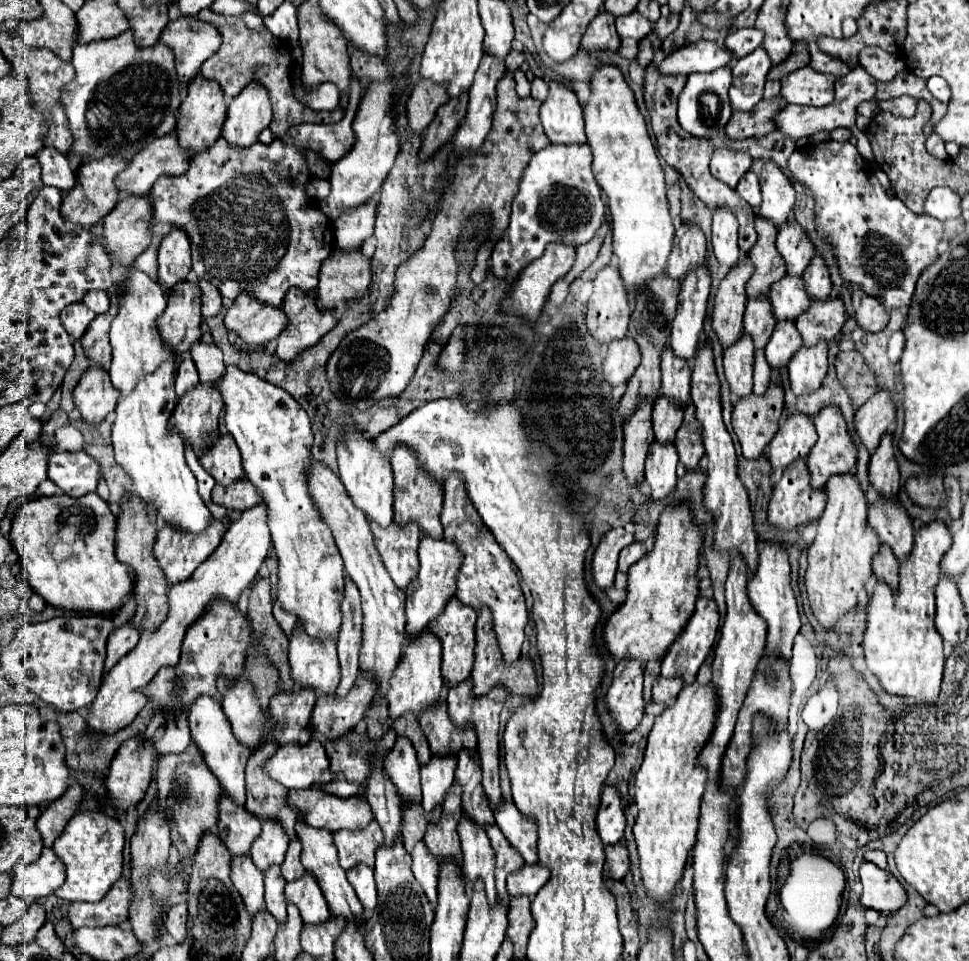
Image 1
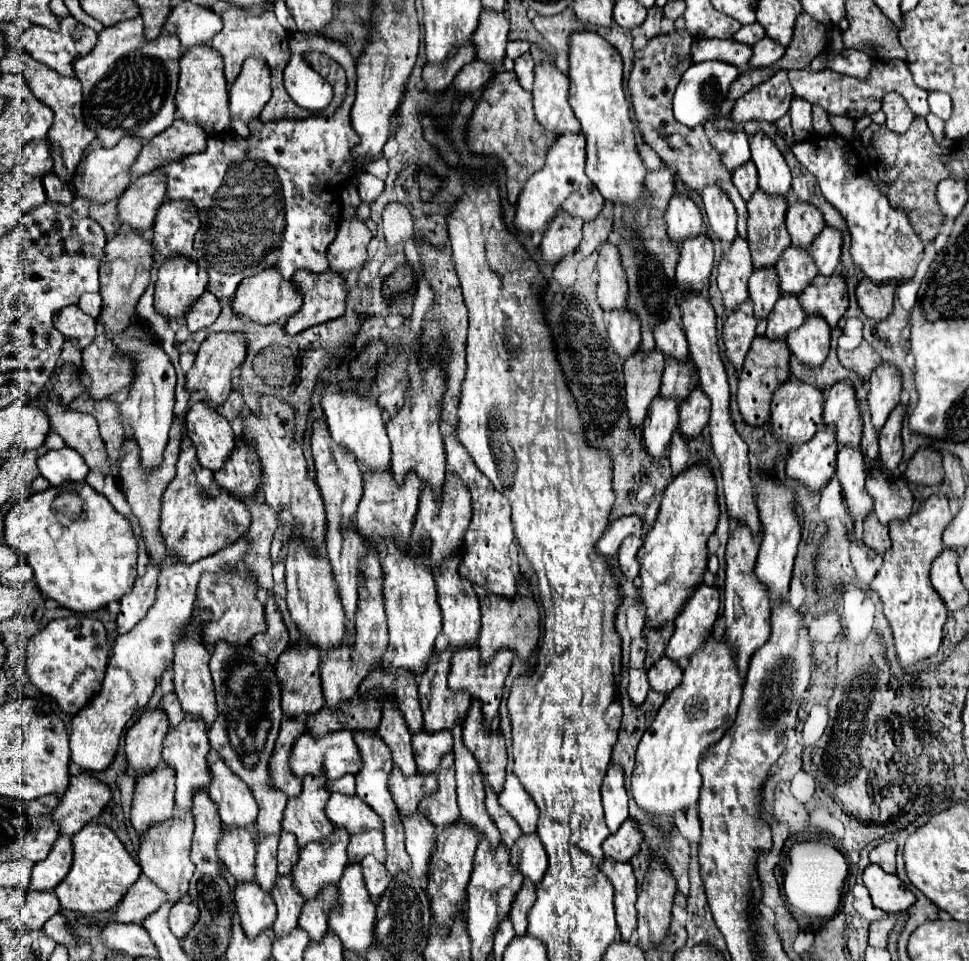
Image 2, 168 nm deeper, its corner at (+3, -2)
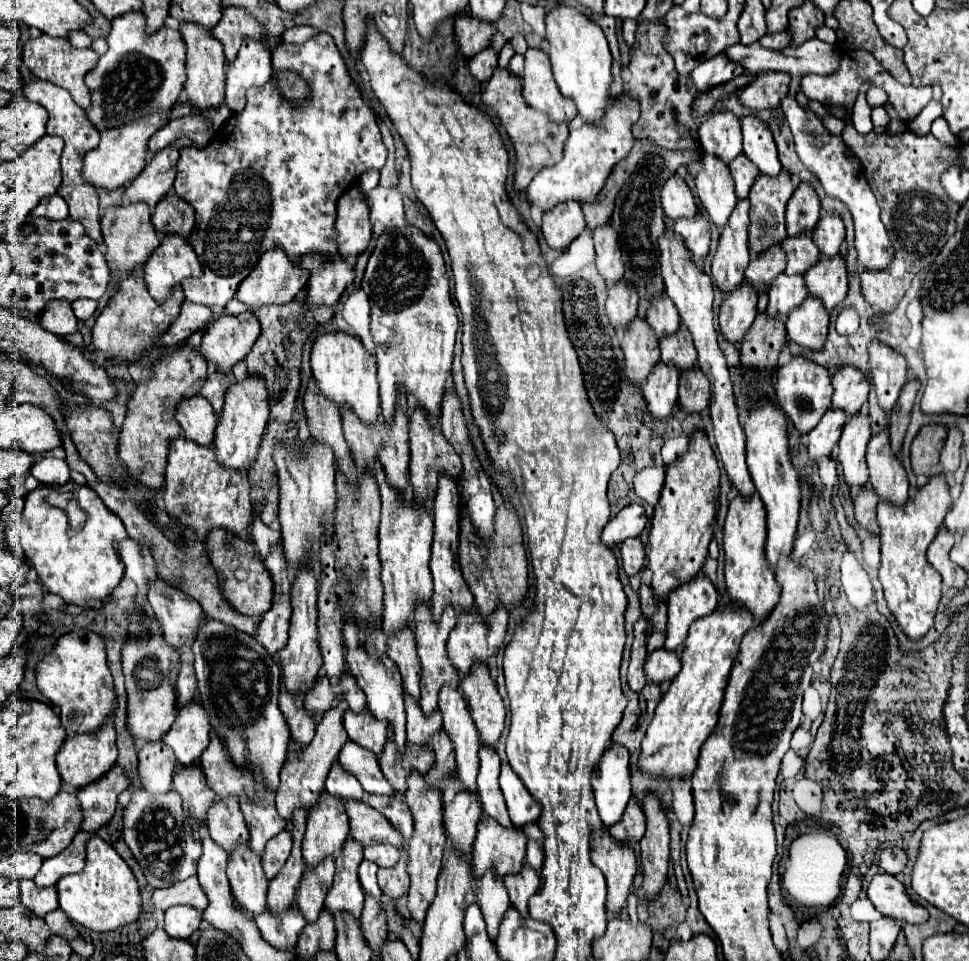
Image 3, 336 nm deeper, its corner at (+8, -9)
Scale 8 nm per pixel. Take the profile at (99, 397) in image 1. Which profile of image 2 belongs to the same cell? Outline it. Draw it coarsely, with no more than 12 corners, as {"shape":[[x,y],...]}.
{"shape":[[97,335],[81,351],[93,401],[131,385],[113,339]]}

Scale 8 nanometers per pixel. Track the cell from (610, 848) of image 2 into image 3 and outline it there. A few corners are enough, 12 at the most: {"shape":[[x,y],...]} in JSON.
{"shape":[[632,796],[620,822],[610,826],[618,842],[636,842],[646,832],[646,816]]}

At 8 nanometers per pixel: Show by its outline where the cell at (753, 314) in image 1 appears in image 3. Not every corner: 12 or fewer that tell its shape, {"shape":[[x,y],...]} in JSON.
{"shape":[[770,246],[746,268],[758,292],[786,268],[786,254]]}

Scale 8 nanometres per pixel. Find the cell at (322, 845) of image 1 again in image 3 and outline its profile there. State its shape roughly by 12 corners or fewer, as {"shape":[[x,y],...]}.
{"shape":[[346,702],[324,712],[302,750],[288,742],[276,808],[310,810],[348,734]]}

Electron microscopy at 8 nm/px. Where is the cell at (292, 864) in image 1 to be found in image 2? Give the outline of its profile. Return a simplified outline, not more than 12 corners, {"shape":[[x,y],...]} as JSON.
{"shape":[[295,835],[279,839],[279,875],[289,875],[299,861]]}

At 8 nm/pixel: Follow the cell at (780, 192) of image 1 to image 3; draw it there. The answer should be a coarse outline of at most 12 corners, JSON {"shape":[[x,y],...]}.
{"shape":[[756,116],[740,120],[744,154],[762,174],[782,164],[770,128]]}

